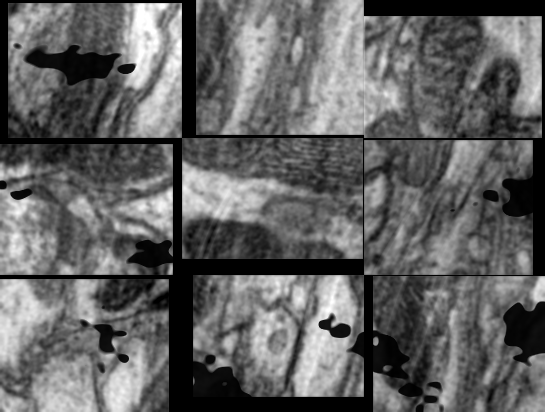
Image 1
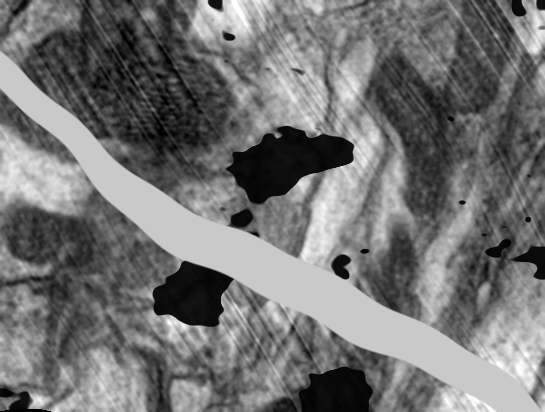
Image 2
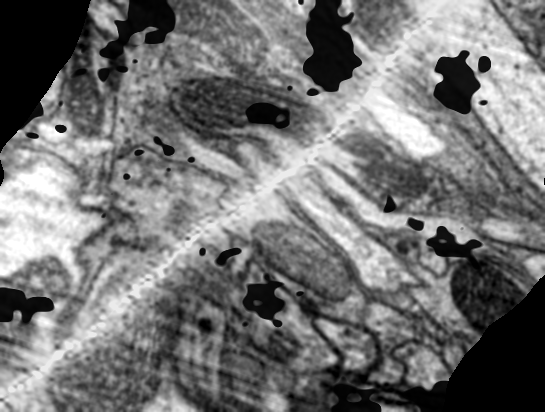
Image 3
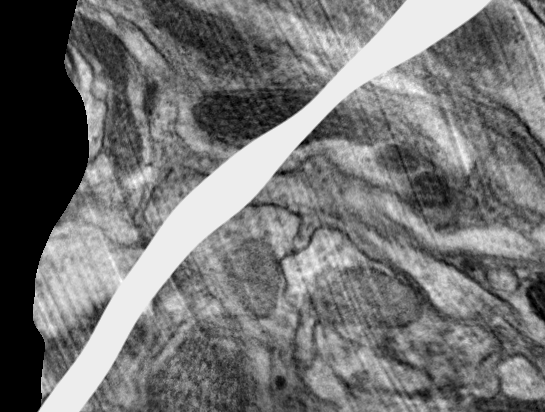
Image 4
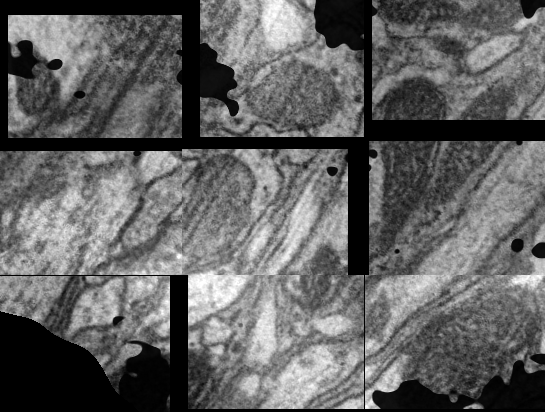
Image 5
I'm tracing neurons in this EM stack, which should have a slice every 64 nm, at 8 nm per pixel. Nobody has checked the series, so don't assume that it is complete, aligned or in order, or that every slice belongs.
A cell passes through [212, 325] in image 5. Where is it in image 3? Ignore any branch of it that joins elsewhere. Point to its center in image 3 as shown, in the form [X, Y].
[431, 259]

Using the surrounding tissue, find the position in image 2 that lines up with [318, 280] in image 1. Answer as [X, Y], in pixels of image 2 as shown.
[348, 121]

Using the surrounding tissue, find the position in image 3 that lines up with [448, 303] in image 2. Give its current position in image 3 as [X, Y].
[445, 126]

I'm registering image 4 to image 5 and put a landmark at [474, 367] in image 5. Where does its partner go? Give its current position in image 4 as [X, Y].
[484, 26]

